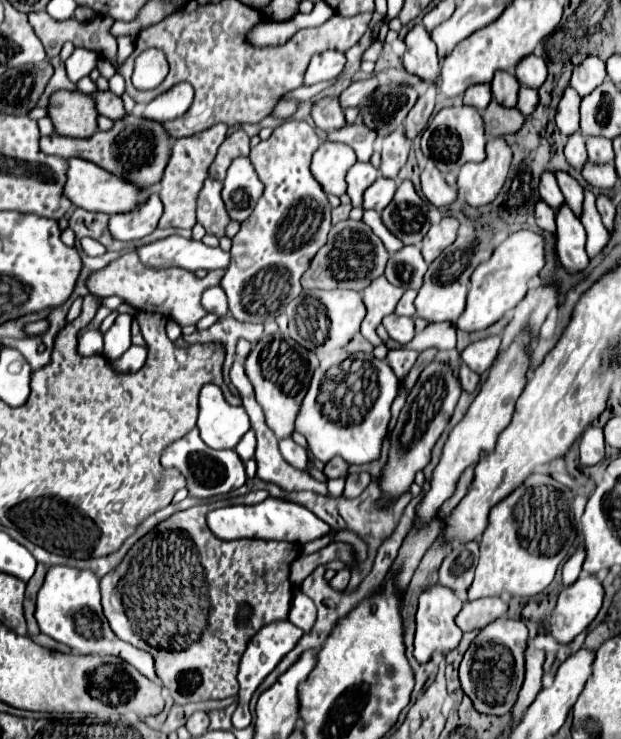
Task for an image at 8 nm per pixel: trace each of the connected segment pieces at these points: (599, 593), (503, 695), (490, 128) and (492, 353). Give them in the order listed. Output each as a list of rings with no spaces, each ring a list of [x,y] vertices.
[[[580,577],[574,585],[564,587],[550,615],[550,631],[556,643],[566,645],[582,633],[598,615],[604,599],[602,583],[594,577]]]
[[[500,617],[486,625],[472,641],[470,649],[464,653],[464,659],[460,663],[460,683],[480,713],[506,715],[514,707],[524,681],[526,641],[528,629],[522,621]]]
[[[494,99],[482,113],[482,119],[486,127],[486,137],[502,137],[506,133],[516,133],[524,123],[524,117],[522,113],[518,113],[518,109],[506,109]]]
[[[494,335],[494,337],[486,337],[486,339],[480,339],[472,345],[468,345],[464,351],[462,351],[462,361],[476,373],[484,373],[490,369],[494,357],[498,355],[500,351],[500,337]]]

